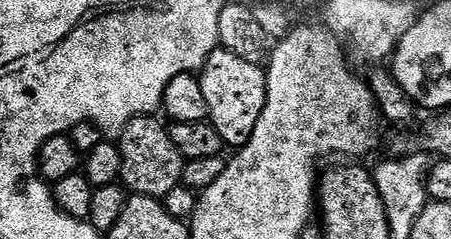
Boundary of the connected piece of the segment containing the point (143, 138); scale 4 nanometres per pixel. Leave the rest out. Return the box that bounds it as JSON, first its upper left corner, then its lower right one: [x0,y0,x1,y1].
[117,116,185,198]

